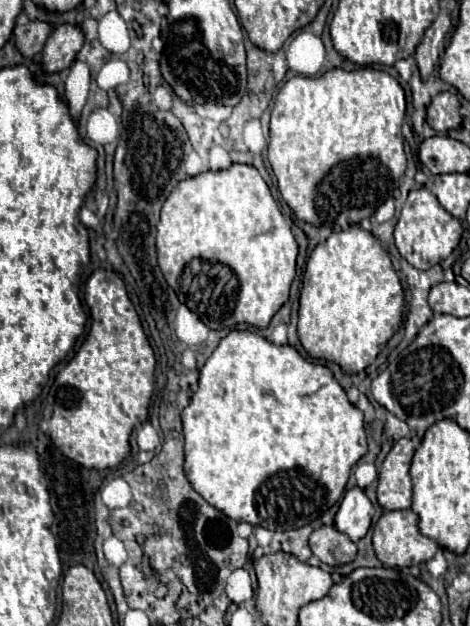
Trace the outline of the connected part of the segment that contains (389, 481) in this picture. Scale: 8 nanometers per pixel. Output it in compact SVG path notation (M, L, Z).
M410 438L398 440L388 452L377 486L378 504L384 510L404 510L412 504L412 482L410 482L410 462L416 444Z

